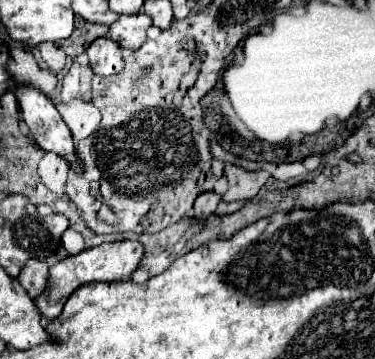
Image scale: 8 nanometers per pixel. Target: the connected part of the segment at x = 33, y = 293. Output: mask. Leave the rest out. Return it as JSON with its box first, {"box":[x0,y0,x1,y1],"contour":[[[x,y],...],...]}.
{"box":[17,260,49,298],"contour":[[[29,260],[25,264],[25,268],[21,270],[17,280],[29,292],[31,298],[37,298],[47,288],[47,276],[49,276],[47,262],[43,262],[43,260]]]}

